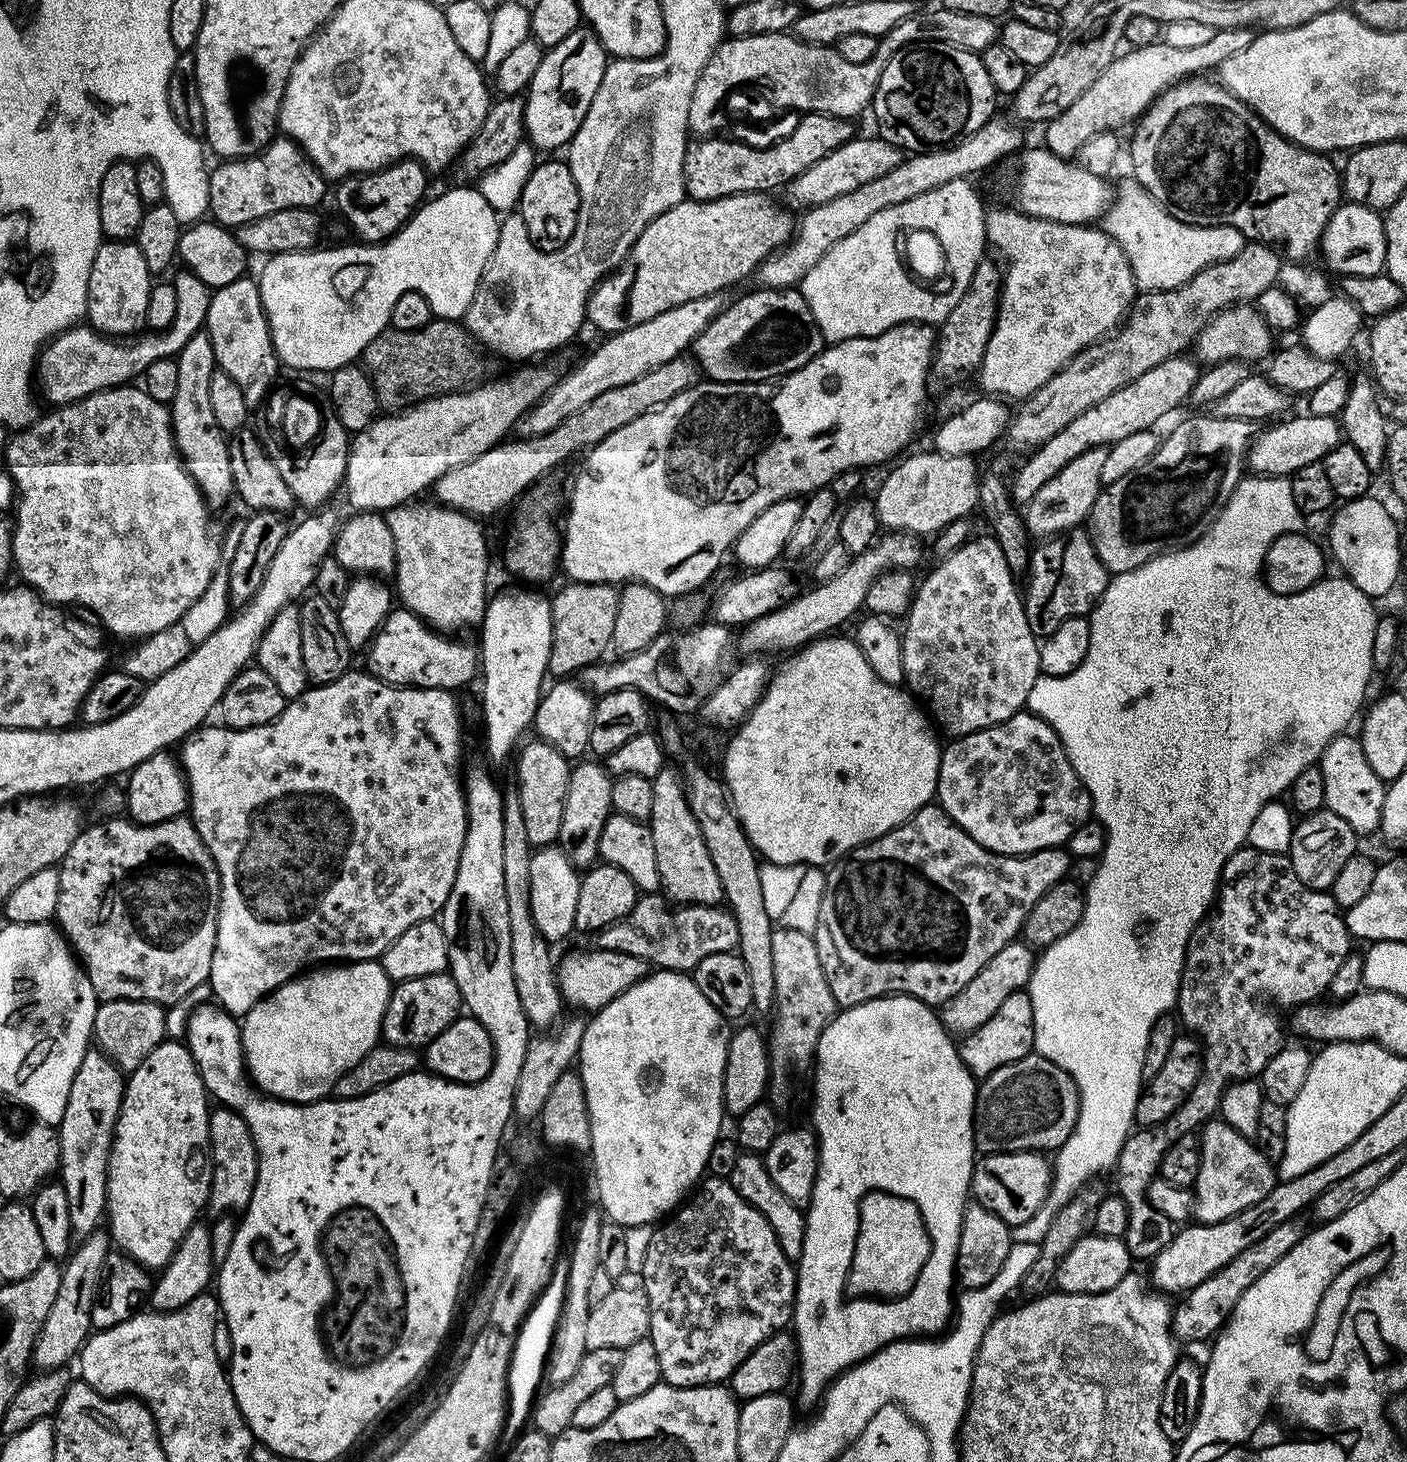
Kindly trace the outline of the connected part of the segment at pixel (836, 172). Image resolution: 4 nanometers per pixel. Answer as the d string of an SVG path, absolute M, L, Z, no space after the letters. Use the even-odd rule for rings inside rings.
M862 136L853 137L853 139L844 143L842 147L835 148L826 158L820 159L809 170L798 175L787 185L786 192L789 192L791 198L798 204L802 204L804 208L814 205L822 205L833 198L838 198L841 194L848 194L851 190L856 190L859 185L865 185L866 182L873 181L874 178L880 178L883 174L888 174L890 170L894 170L895 166L901 164L904 159L903 149L894 147L892 143L886 142L879 136L873 138L862 138Z

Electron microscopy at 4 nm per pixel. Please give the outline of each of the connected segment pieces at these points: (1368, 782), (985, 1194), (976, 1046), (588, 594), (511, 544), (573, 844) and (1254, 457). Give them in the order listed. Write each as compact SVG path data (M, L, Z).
M1348 735L1335 736L1318 761L1322 782L1326 786L1324 808L1338 814L1338 818L1342 818L1342 822L1349 824L1357 834L1375 833L1384 809L1386 784L1378 778L1378 774L1374 774L1374 770L1370 770L1370 762L1366 762L1366 754L1362 754L1359 739Z
M999 1152L993 1156L984 1154L972 1165L971 1195L975 1203L980 1204L986 1210L990 1210L1002 1218L1010 1226L1016 1224L1028 1224L1040 1212L1040 1207L1048 1200L1048 1192L1052 1187L1052 1164L1047 1155L1039 1152Z
M1024 990L1010 994L1010 998L1006 998L1006 1002L1002 1002L1002 1006L998 1006L994 1018L982 1022L982 1026L978 1026L978 1030L969 1032L958 1044L962 1062L977 1078L994 1074L994 1070L998 1070L1002 1066L1010 1066L1010 1062L1018 1062L1018 1058L1033 1055L1035 1046L1034 1006L1032 999Z
M568 582L565 585L565 588L550 600L553 642L550 646L548 672L556 678L568 678L579 673L580 669L596 663L607 653L604 651L613 647L614 620L618 617L620 598L619 591L610 584Z
M546 478L533 484L526 491L514 508L512 532L504 550L504 562L507 570L516 577L524 580L523 583L546 582L560 566L560 549L562 547L562 534L555 516L562 508L562 492L560 496L559 484Z
M592 758L588 759L577 763L570 774L570 786L566 790L566 806L562 806L562 830L558 841L558 847L570 858L570 862L577 870L587 870L597 863L602 826L606 826L609 816L613 815L613 777L603 763Z
M1301 414L1293 420L1288 419L1269 423L1265 427L1269 427L1265 432L1257 431L1253 435L1246 457L1246 468L1249 473L1256 476L1288 478L1293 472L1302 470L1302 466L1321 463L1324 456L1330 454L1330 450L1334 450L1334 446L1342 442L1342 429L1337 417Z

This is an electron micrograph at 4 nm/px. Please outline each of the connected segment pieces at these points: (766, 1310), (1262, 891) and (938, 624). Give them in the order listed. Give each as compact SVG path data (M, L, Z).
M728 1178L705 1179L653 1231L650 1247L646 1249L646 1262L642 1262L642 1270L639 1275L644 1279L642 1287L650 1306L650 1326L648 1327L647 1339L654 1342L654 1351L658 1353L658 1366L663 1383L673 1384L679 1388L716 1386L731 1378L737 1366L756 1347L762 1342L766 1342L766 1338L770 1338L775 1332L781 1331L791 1321L792 1303L796 1300L796 1270L793 1261L788 1260L786 1254L782 1254L782 1248L778 1246L778 1240L774 1238L774 1230L770 1230L770 1224L766 1222L766 1218L762 1218L762 1214L758 1214L758 1210L754 1210L754 1206L745 1202L738 1194L738 1190L734 1190L731 1179Z
M1242 847L1234 854L1230 854L1230 858L1224 864L1224 868L1220 871L1220 886L1216 889L1216 898L1208 915L1200 921L1200 925L1193 930L1188 939L1186 946L1186 954L1184 955L1184 969L1180 975L1180 989L1176 995L1175 1011L1178 1013L1178 1020L1181 1025L1184 1024L1189 1033L1195 1036L1202 1045L1202 1063L1200 1066L1200 1081L1190 1090L1190 1094L1186 1094L1186 1098L1182 1102L1182 1106L1178 1106L1178 1110L1174 1110L1174 1114L1170 1114L1170 1118L1166 1118L1162 1122L1158 1122L1149 1128L1137 1127L1128 1133L1126 1142L1122 1146L1122 1150L1118 1154L1114 1165L1114 1173L1116 1172L1116 1188L1115 1191L1124 1199L1128 1211L1124 1217L1124 1235L1122 1237L1124 1245L1128 1247L1128 1252L1137 1261L1151 1261L1153 1256L1158 1255L1166 1246L1170 1246L1174 1235L1174 1225L1170 1218L1166 1218L1166 1214L1162 1214L1158 1210L1154 1210L1154 1206L1150 1206L1148 1201L1148 1187L1150 1182L1159 1173L1162 1158L1170 1150L1170 1146L1174 1142L1178 1142L1178 1138L1193 1135L1202 1125L1217 1115L1220 1099L1224 1093L1225 1087L1229 1082L1238 1080L1250 1080L1259 1077L1260 1071L1266 1066L1266 1062L1270 1062L1270 1058L1274 1058L1274 1054L1278 1054L1280 1048L1285 1047L1284 1032L1280 1029L1280 1020L1267 1008L1264 1004L1256 1004L1259 996L1269 996L1276 1004L1281 1004L1287 1010L1295 1009L1302 1004L1310 1004L1321 999L1320 995L1328 992L1330 982L1334 978L1334 974L1338 974L1338 966L1342 966L1342 962L1350 954L1350 937L1348 928L1344 924L1342 910L1334 902L1334 898L1327 891L1314 892L1311 888L1307 888L1298 878L1298 874L1294 874L1292 863L1288 861L1287 855L1279 852L1263 852L1257 848Z
M985 534L985 536L973 535L961 548L943 557L939 563L940 565L925 580L921 579L919 581L916 594L913 596L911 604L908 605L906 619L903 621L905 624L904 628L902 627L900 653L904 663L907 691L913 697L922 701L923 707L930 713L931 719L941 729L944 727L949 732L949 737L959 738L974 734L978 730L986 730L995 724L1006 722L1012 715L1021 711L1027 705L1030 690L1034 690L1034 682L1042 674L1040 671L1040 644L1028 625L1028 619L1024 613L1024 601L1018 588L1016 592L1017 577L1010 570L1010 566L1006 562L1006 554L1002 554L1002 546L998 546L995 536L991 534Z

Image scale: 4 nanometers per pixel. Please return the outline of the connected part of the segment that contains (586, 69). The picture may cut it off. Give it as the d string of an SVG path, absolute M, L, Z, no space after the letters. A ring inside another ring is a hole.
M587 26L576 28L558 46L545 51L526 90L524 103L524 131L533 148L563 149L571 144L590 110L590 102L594 102L594 94L598 94L598 86L602 86L602 74L606 74L609 63L602 42Z

